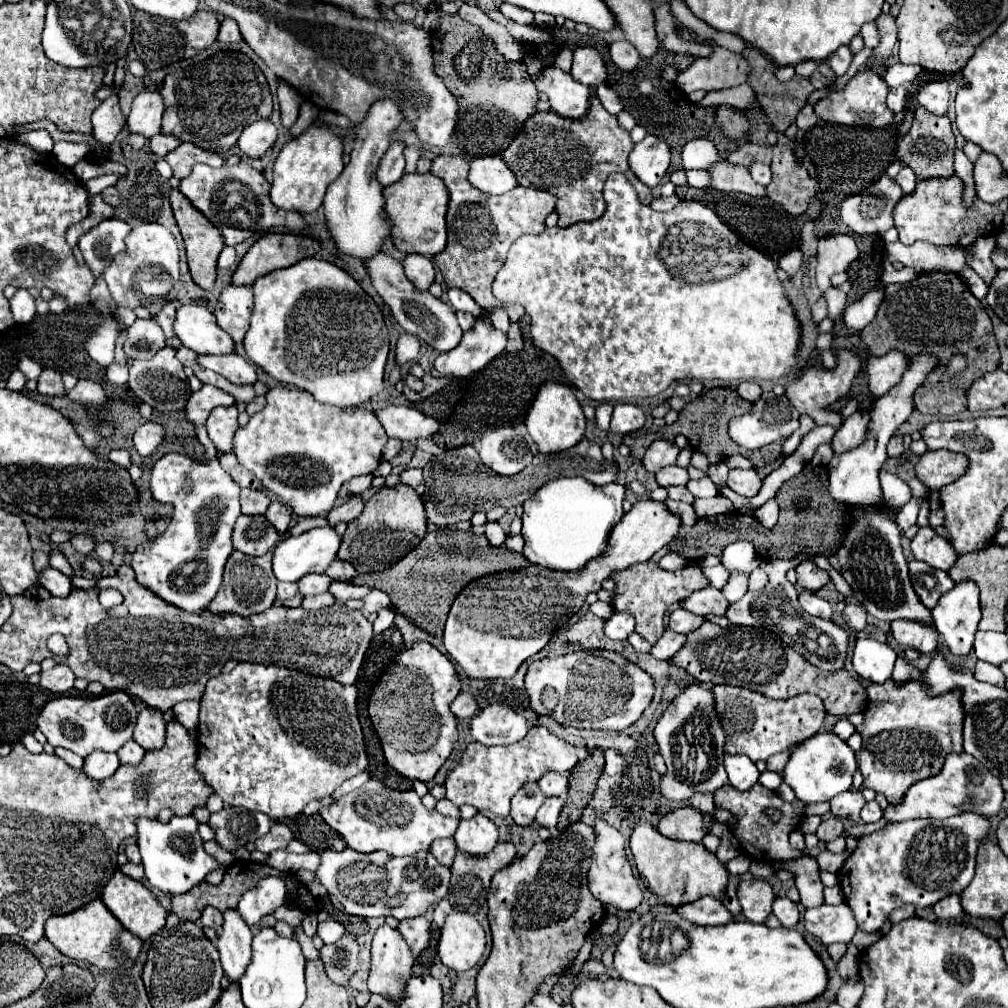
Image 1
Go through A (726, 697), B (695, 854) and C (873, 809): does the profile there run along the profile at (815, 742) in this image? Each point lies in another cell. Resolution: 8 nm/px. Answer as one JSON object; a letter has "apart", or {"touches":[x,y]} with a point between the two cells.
{"A":{"touches":[804,739]},"B":"apart","C":"apart"}

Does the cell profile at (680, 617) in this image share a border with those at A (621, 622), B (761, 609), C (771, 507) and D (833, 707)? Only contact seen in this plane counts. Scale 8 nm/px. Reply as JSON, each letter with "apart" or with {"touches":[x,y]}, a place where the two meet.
{"A":"apart","B":"apart","C":"apart","D":{"touches":[697,627]}}

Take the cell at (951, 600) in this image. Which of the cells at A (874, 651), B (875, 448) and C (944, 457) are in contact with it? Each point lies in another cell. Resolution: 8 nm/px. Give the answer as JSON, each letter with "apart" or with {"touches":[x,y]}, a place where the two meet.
{"A":"apart","B":{"touches":[932,616]},"C":"apart"}

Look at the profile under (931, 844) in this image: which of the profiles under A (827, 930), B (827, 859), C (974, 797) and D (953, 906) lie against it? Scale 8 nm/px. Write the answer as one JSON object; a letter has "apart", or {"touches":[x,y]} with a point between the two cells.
{"A":{"touches":[852,913]},"B":{"touches":[842,864]},"C":{"touches":[941,818]},"D":{"touches":[945,897]}}

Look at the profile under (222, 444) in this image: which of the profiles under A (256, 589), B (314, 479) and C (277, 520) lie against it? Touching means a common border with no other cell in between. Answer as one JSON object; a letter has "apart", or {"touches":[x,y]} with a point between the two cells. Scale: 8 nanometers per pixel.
{"A":"apart","B":{"touches":[232,438]},"C":"apart"}

